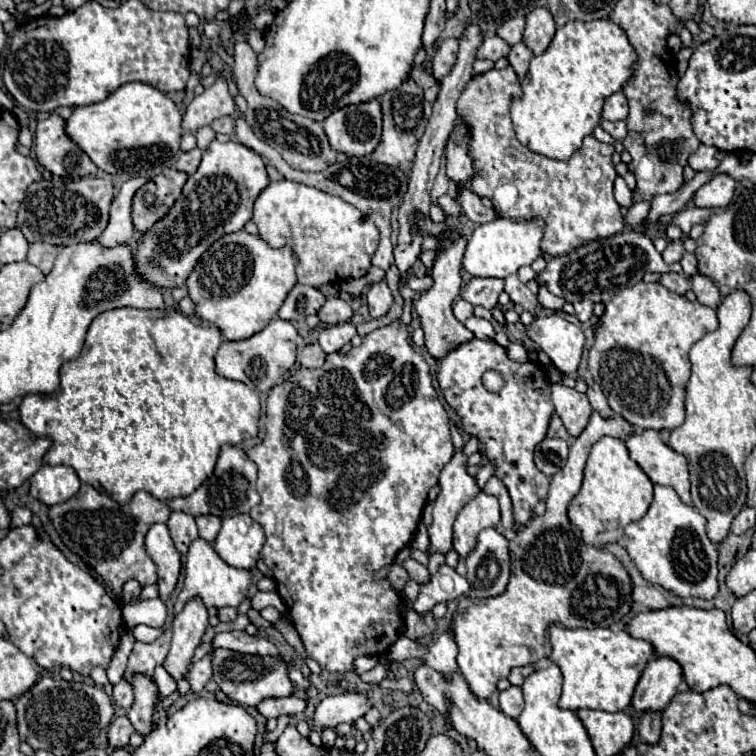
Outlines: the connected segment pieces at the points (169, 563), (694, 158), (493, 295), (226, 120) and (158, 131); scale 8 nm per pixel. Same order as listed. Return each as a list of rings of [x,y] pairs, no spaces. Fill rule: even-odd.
[[[165,524],[151,526],[151,530],[145,536],[145,550],[147,550],[147,556],[157,566],[159,598],[167,600],[169,594],[175,590],[177,578],[179,578],[181,556],[179,556],[179,552],[175,552],[175,546],[171,544],[171,536],[169,536]]]
[[[701,144],[697,148],[695,154],[689,156],[689,166],[695,170],[695,172],[701,172],[701,170],[713,170],[719,166],[719,160],[723,158],[723,152],[719,152],[715,146],[705,146]]]
[[[471,278],[469,284],[463,288],[461,298],[471,302],[473,306],[485,306],[487,310],[497,306],[497,298],[503,292],[503,280],[475,280]]]
[[[223,116],[223,118],[219,118],[219,120],[215,120],[213,124],[211,124],[211,128],[215,130],[215,132],[221,132],[221,134],[233,134],[233,122],[235,122],[235,116]]]
[[[143,82],[123,84],[103,102],[77,106],[65,120],[65,134],[109,174],[135,174],[165,164],[179,152],[181,112],[175,102]]]

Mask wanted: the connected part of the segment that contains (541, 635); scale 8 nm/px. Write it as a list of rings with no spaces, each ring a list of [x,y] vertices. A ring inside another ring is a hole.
[[[593,410],[589,424],[585,430],[571,442],[571,452],[565,468],[557,472],[551,478],[551,490],[547,496],[547,512],[543,516],[533,516],[529,524],[515,534],[515,538],[509,542],[511,552],[511,578],[507,584],[507,590],[495,598],[475,598],[467,600],[467,596],[461,596],[457,602],[455,618],[453,618],[453,636],[457,644],[457,666],[467,680],[471,692],[477,698],[489,698],[497,690],[497,682],[501,678],[507,678],[513,666],[527,666],[535,664],[541,658],[547,658],[551,654],[549,626],[561,624],[565,628],[599,628],[599,626],[611,626],[613,622],[619,622],[625,614],[631,610],[631,578],[621,566],[621,562],[605,552],[597,550],[593,546],[587,548],[587,544],[581,540],[579,532],[573,532],[573,526],[567,518],[567,504],[571,498],[579,492],[581,480],[583,480],[583,466],[589,456],[591,446],[601,436],[613,436],[613,438],[625,438],[633,434],[633,426],[623,416],[613,418],[601,418],[597,410]],[[597,576],[603,576],[611,582],[613,592],[609,594],[605,588],[601,588],[605,580],[597,580]]]

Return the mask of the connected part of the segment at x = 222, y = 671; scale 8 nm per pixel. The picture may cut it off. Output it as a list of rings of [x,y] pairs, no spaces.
[[[217,648],[211,656],[211,664],[213,664],[213,680],[217,682],[217,686],[241,706],[257,706],[265,698],[291,696],[293,692],[293,684],[287,676],[287,666],[277,658],[239,654],[233,650]]]

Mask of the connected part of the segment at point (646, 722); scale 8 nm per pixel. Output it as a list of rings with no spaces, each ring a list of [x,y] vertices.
[[[645,712],[639,724],[639,740],[643,744],[657,744],[661,738],[661,712]]]

